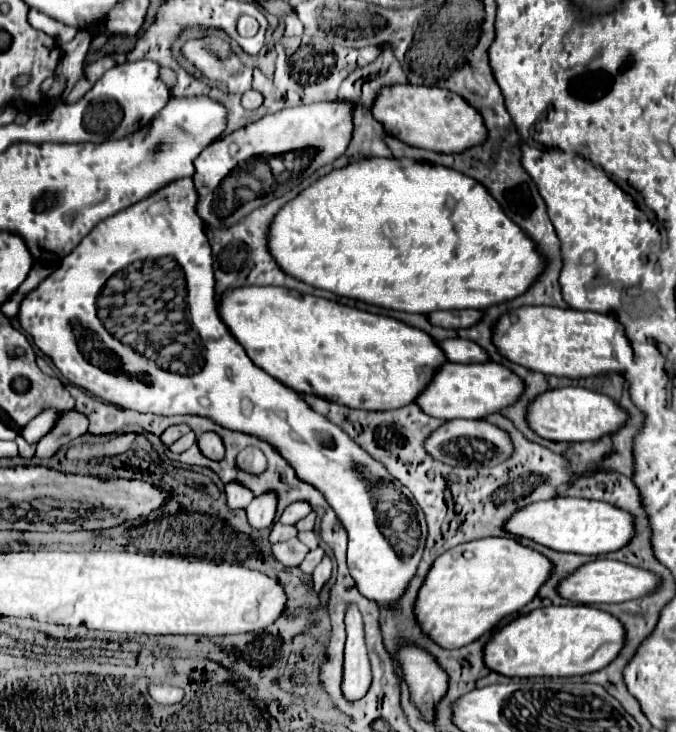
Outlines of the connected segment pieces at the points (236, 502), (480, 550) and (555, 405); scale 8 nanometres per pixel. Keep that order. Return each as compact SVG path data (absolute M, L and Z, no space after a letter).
M230 481L226 485L226 497L228 497L228 505L232 505L232 509L244 509L254 499L252 491L238 481Z
M486 537L476 539L464 545L456 545L454 549L448 549L444 555L440 555L430 573L426 575L424 585L420 587L418 601L416 601L416 617L422 625L422 629L444 649L458 649L466 647L468 643L480 639L484 633L490 633L498 627L498 623L514 613L520 613L522 607L526 607L540 587L550 579L554 569L554 563L542 555L540 551L534 551L532 547L520 545L512 537Z
M564 387L542 393L534 403L528 405L528 423L544 439L550 441L596 441L604 435L614 435L628 421L628 411L622 409L608 395L582 389L582 387Z

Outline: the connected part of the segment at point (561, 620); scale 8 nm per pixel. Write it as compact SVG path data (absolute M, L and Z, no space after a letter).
M550 605L502 625L488 641L484 661L506 677L576 677L610 665L626 645L626 629L614 615L590 605Z

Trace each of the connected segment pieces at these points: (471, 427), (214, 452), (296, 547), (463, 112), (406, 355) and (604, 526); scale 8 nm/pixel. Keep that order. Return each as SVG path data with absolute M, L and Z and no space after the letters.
M484 419L446 421L442 427L438 427L436 433L432 433L428 437L426 447L434 459L440 459L442 463L448 463L452 467L496 467L496 465L504 463L506 459L510 459L514 453L514 443L512 443L510 435L504 429L492 425Z
M204 433L198 437L198 443L200 443L200 449L206 457L210 459L216 459L220 461L224 457L224 443L222 443L222 437L216 433Z
M288 539L288 541L282 541L282 543L274 543L272 545L272 551L274 551L274 557L286 565L286 567L296 567L304 561L304 557L308 555L308 547L298 539Z
M416 85L386 87L376 99L372 113L392 137L436 153L460 153L470 147L484 145L488 139L488 129L480 111L476 111L464 97L448 89Z
M240 287L224 295L218 311L230 333L236 335L240 345L246 349L248 357L268 375L298 393L316 395L352 409L388 411L406 407L430 385L434 373L448 363L440 345L436 345L436 339L422 329L394 317L374 315L330 299L302 295L292 289Z
M556 497L524 507L508 521L510 533L532 539L550 549L580 553L580 555L606 555L626 547L636 537L634 515L602 501L588 501L576 497Z

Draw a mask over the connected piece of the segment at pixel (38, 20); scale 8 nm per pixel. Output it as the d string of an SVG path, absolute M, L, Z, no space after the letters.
M30 9L30 13L28 13L28 23L30 23L34 29L40 29L40 31L44 31L44 33L48 33L48 35L60 39L62 43L68 43L68 41L78 33L76 27L66 25L66 23L60 23L60 21L52 19L52 17L48 17L48 15L36 11L36 9Z

